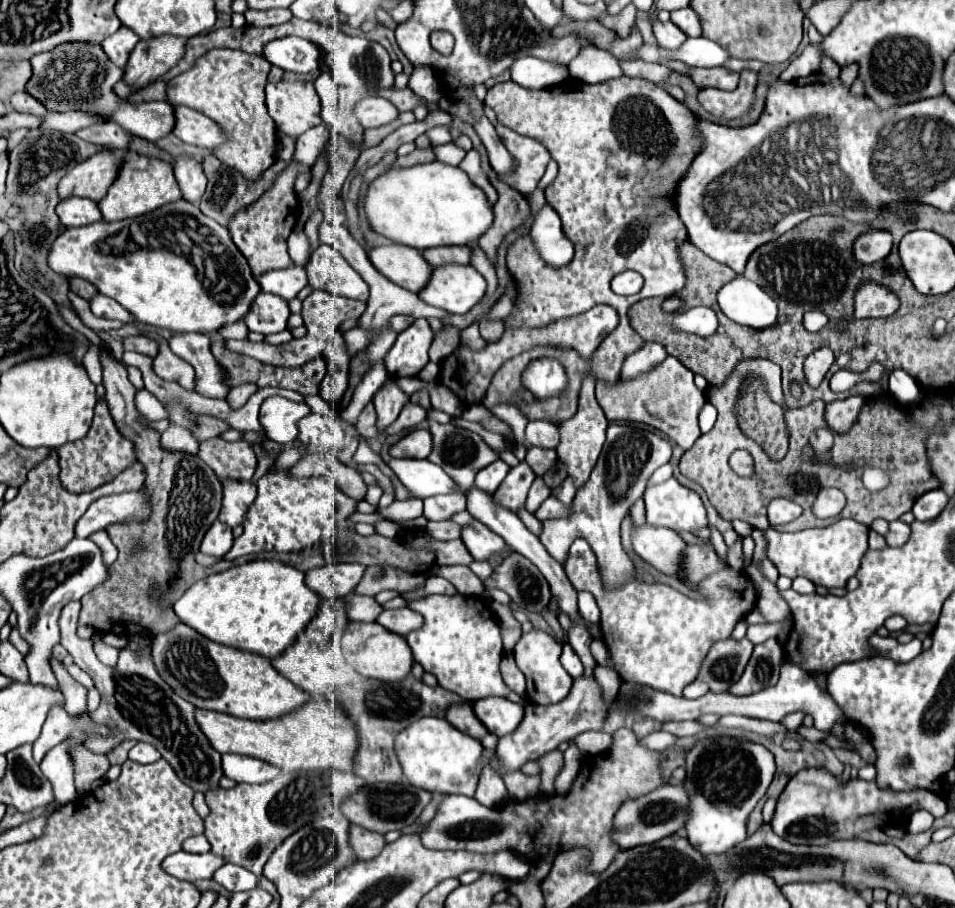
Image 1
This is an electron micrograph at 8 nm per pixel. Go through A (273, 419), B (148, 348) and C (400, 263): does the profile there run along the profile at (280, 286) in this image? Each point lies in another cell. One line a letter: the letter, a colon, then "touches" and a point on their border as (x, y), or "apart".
A: apart
B: apart
C: apart

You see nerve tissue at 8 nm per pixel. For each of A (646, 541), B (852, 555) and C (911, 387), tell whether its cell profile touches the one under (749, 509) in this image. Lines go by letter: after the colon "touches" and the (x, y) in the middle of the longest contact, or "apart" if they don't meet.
A: apart
B: touches (823, 526)
C: touches (894, 401)

